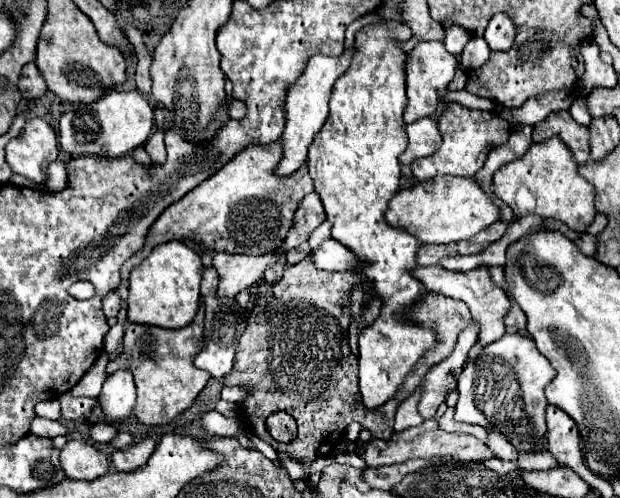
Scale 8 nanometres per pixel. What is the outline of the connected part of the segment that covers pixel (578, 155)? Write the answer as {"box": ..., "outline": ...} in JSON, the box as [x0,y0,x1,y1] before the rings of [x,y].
{"box":[533,112,589,164],"outline":[[[553,112],[533,126],[533,142],[543,142],[551,136],[559,136],[567,144],[577,164],[589,160],[589,132],[585,126],[577,124],[569,112]]]}

